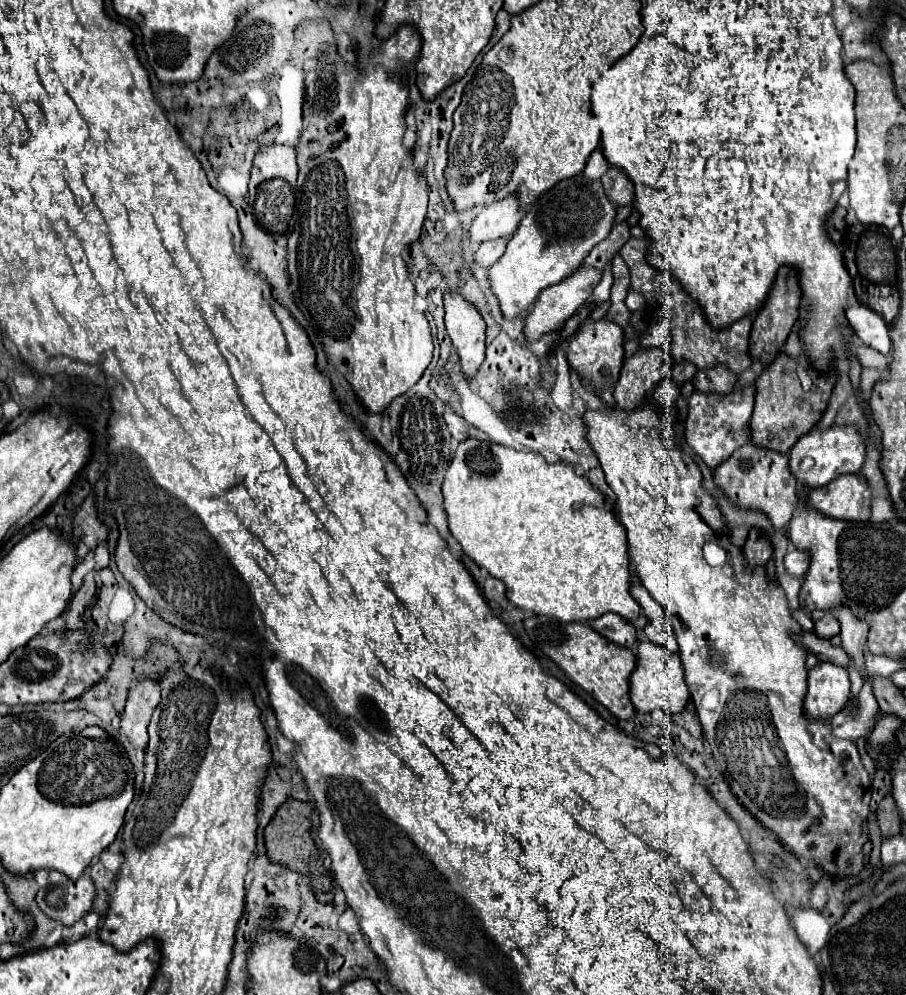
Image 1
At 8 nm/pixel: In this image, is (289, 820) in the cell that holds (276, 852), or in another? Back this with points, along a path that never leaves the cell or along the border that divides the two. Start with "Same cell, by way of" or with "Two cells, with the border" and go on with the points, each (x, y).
Same cell, by way of (288, 836)

